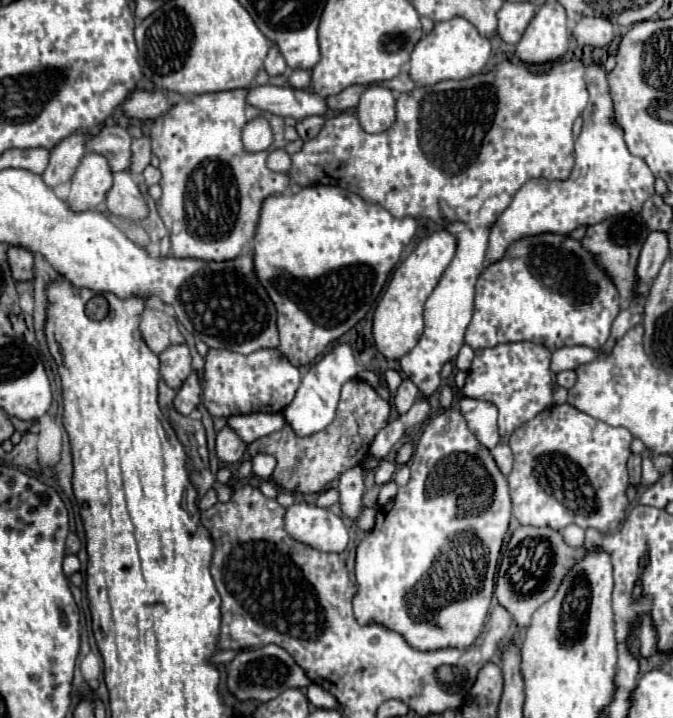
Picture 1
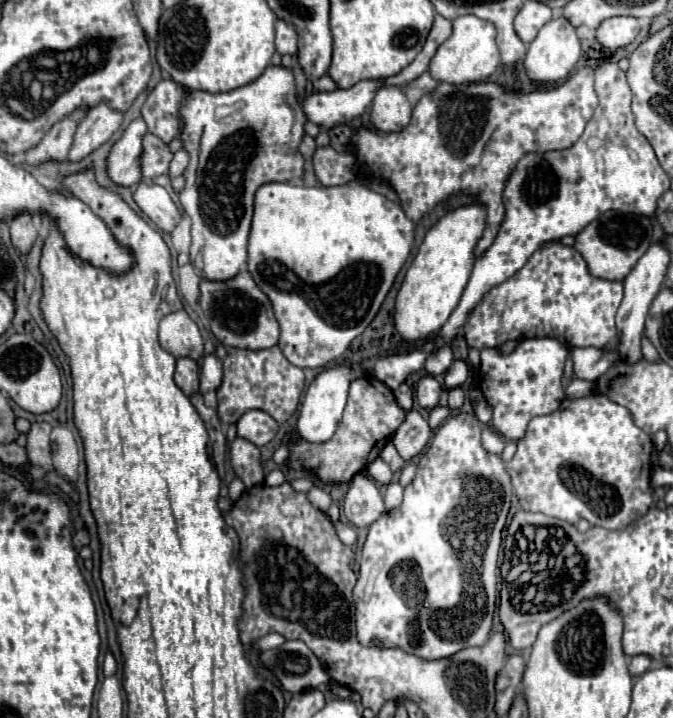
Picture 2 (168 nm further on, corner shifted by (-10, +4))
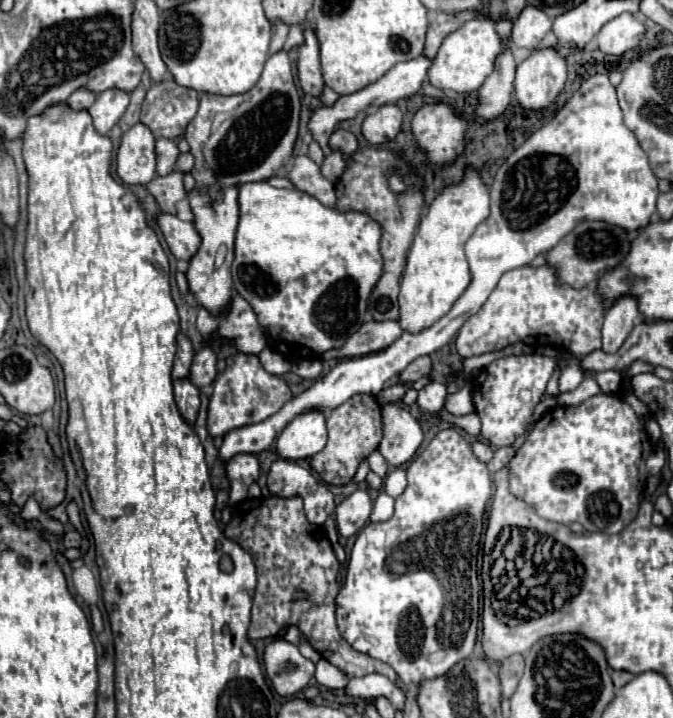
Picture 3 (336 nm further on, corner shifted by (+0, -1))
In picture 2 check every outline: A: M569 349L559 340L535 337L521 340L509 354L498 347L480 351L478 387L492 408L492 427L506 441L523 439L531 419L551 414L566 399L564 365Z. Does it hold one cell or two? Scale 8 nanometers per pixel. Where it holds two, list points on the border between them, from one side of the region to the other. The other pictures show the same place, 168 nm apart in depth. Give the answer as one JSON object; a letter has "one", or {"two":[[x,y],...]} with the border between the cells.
{"A":"one"}

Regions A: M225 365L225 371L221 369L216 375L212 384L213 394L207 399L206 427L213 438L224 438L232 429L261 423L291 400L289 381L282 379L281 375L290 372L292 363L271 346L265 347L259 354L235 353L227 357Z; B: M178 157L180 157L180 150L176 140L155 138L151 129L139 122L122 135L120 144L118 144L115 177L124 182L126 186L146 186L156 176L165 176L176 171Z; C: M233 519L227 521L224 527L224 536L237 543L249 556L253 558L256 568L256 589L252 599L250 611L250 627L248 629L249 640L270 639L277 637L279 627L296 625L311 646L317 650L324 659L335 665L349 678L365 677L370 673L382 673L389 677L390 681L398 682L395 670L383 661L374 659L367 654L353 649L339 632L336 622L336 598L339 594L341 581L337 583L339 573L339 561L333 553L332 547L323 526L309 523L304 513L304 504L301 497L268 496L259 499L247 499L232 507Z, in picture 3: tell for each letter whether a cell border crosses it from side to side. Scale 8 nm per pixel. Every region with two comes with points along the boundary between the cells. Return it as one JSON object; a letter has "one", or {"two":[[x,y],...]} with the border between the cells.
{"A":{"two":[[258,354],[260,364],[272,374],[280,376]]},"B":{"two":[[156,138],[155,171],[157,175]]},"C":"one"}

